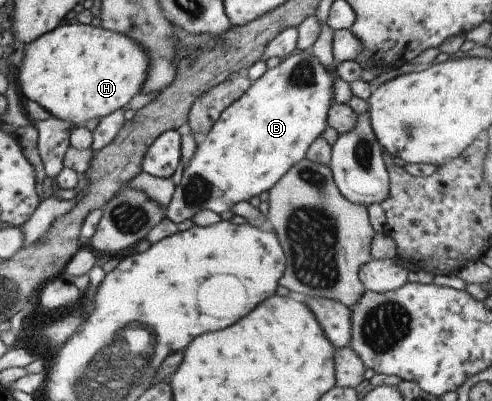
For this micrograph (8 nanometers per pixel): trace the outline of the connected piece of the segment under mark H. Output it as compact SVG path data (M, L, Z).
M64 21L24 45L17 63L17 85L24 98L34 101L51 117L65 121L73 128L83 127L88 120L100 120L110 112L126 109L126 104L140 91L147 72L147 57L138 44L122 34L75 21Z

